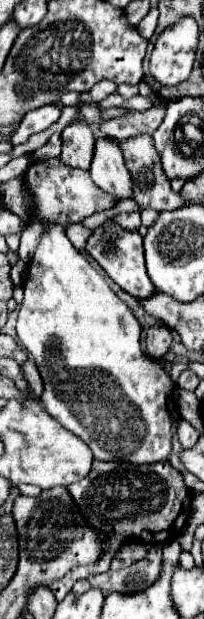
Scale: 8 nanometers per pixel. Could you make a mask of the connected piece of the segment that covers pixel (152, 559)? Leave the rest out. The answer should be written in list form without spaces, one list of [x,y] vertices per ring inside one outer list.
[[[152,545],[148,549],[146,559],[120,571],[106,571],[92,575],[88,577],[88,581],[92,587],[100,589],[104,597],[108,597],[110,593],[130,595],[148,589],[148,585],[152,585],[156,577],[160,577],[160,569],[162,569],[162,545]]]

